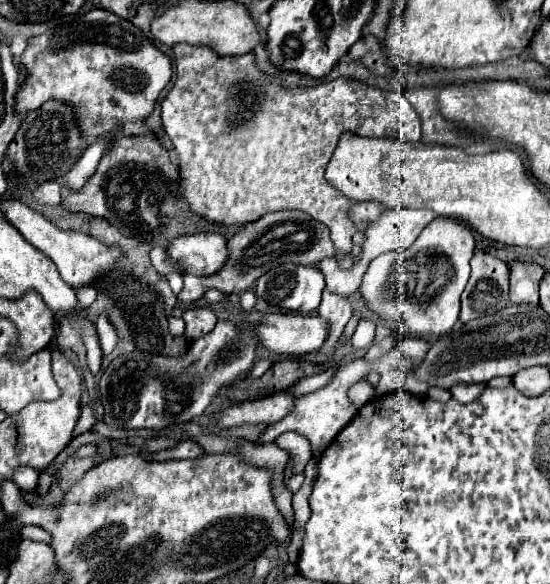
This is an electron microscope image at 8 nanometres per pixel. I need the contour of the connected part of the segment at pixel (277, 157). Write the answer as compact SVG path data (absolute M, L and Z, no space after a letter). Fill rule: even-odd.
M177 44L173 50L177 58L177 82L163 100L161 116L165 134L181 160L181 184L191 210L221 224L249 224L267 212L283 208L303 210L329 226L337 252L349 254L353 232L357 232L347 214L353 202L325 182L327 162L343 132L417 142L421 138L421 120L413 106L399 92L371 88L347 78L323 82L313 88L287 90L253 64L253 54L229 58L215 54L209 46L189 44Z

